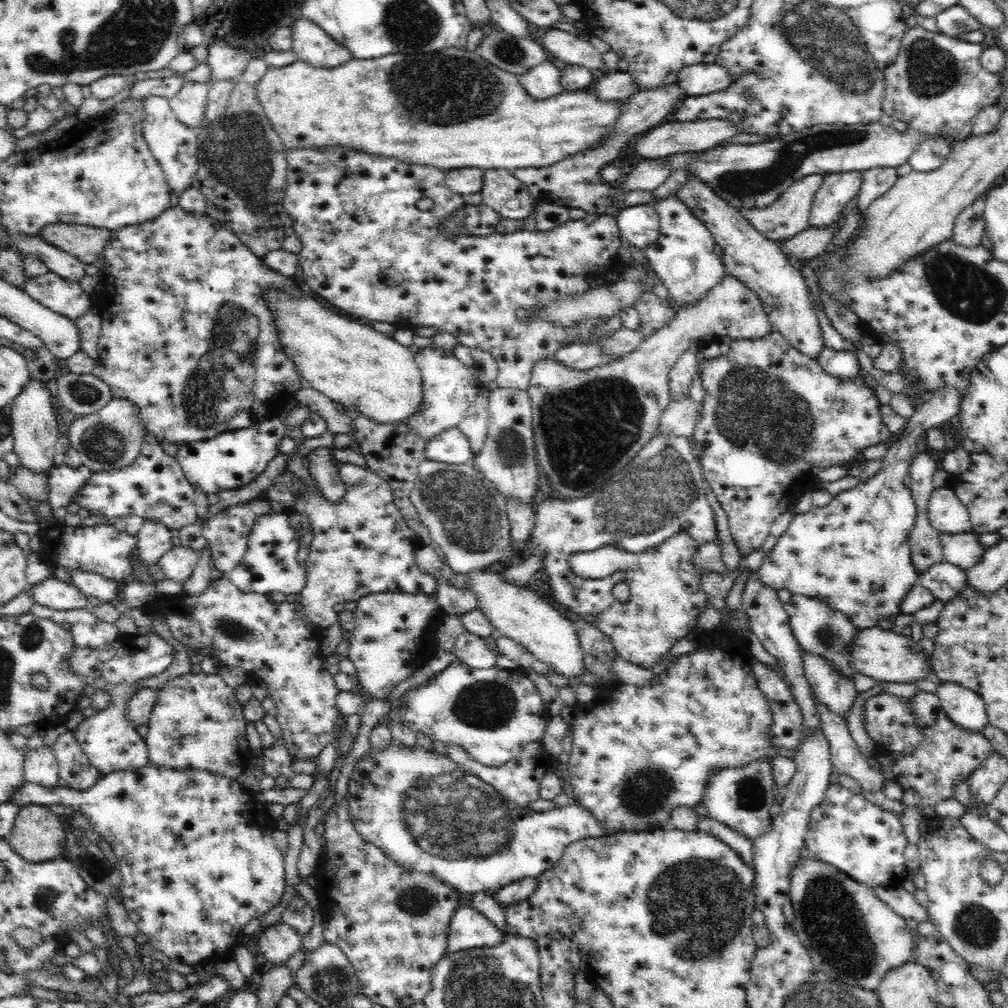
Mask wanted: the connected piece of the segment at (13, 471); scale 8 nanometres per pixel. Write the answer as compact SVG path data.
M9 465L9 482L26 499L48 501L50 496L48 474L32 471L22 465Z

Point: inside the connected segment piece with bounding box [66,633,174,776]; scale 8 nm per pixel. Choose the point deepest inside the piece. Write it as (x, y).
(110, 739)

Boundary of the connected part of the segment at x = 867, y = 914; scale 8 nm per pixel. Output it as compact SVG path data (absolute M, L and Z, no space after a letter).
M799 859L791 874L788 896L795 912L795 918L791 923L794 932L807 948L814 966L832 980L850 984L851 988L860 987L875 991L890 970L900 968L913 960L914 931L906 927L904 918L878 900L865 884L852 880L838 869L820 863L820 860Z

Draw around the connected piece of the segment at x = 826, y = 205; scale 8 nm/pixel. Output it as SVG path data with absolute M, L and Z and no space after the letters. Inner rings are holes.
M858 170L824 175L822 185L812 200L808 225L827 227L841 222L838 219L840 211L858 196L862 184L863 172Z

